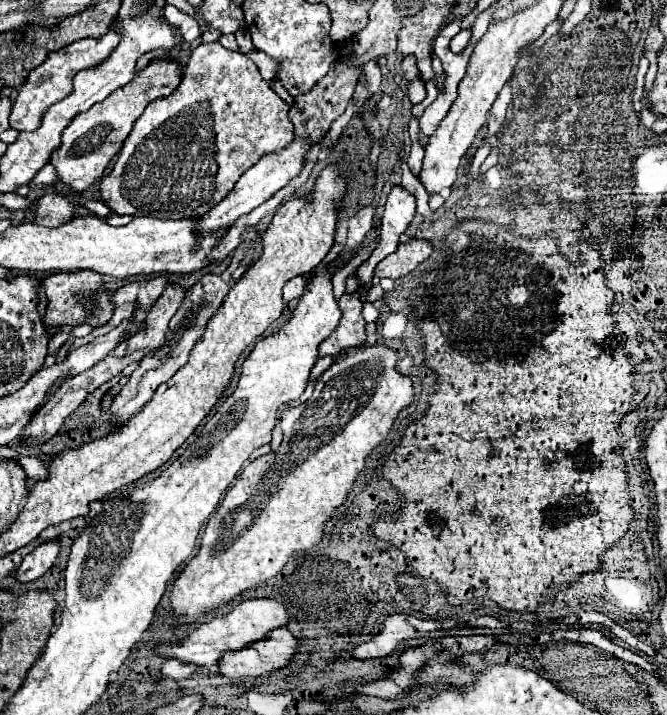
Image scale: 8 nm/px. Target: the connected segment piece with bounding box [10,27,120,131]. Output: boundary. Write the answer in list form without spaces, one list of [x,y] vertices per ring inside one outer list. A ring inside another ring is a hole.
[[[110,27],[110,31],[108,31],[104,37],[100,37],[100,39],[90,39],[90,37],[88,37],[88,39],[74,41],[74,43],[70,43],[68,47],[62,47],[62,49],[58,49],[58,51],[52,51],[42,65],[38,65],[36,69],[32,69],[30,77],[28,77],[26,83],[20,87],[18,97],[16,97],[14,105],[12,105],[10,127],[18,129],[18,131],[34,131],[34,129],[40,125],[40,119],[42,119],[44,111],[46,111],[52,103],[64,99],[64,97],[72,91],[72,77],[74,77],[80,69],[88,69],[88,67],[94,67],[94,65],[98,65],[100,61],[104,61],[104,59],[110,55],[110,51],[118,45],[118,41],[120,41],[120,39],[118,39],[114,27]]]

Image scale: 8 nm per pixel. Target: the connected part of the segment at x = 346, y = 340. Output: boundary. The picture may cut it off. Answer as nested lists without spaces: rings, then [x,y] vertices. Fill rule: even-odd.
[[[358,293],[342,295],[338,301],[342,309],[340,325],[332,331],[332,337],[326,337],[320,345],[320,357],[324,355],[338,355],[340,349],[350,345],[362,345],[366,341],[364,333],[364,317],[362,317],[362,299]]]

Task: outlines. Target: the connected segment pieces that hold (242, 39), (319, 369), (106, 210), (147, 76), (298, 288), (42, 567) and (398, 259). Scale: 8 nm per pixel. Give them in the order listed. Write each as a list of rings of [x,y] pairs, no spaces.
[[[244,27],[236,31],[236,43],[238,43],[238,47],[240,47],[242,53],[250,53],[250,51],[254,49],[252,39],[250,39],[250,33],[248,33]]]
[[[326,356],[322,359],[318,359],[311,371],[310,379],[308,380],[308,382],[311,382],[318,378],[325,370],[327,370],[332,365],[333,362],[334,357],[331,356]]]
[[[87,201],[84,206],[91,214],[94,214],[102,219],[106,219],[111,214],[110,208],[102,201]]]
[[[152,59],[148,67],[136,71],[134,79],[110,93],[102,103],[92,105],[88,111],[78,113],[62,133],[62,143],[52,153],[50,165],[56,169],[58,179],[74,191],[88,189],[94,181],[104,175],[104,169],[112,157],[122,149],[134,121],[142,115],[144,107],[158,97],[166,97],[180,83],[180,67],[168,59]]]
[[[294,277],[284,285],[284,301],[298,299],[304,293],[304,277]]]
[[[46,541],[42,545],[38,545],[32,553],[28,553],[20,567],[18,567],[18,579],[20,581],[34,581],[38,579],[40,575],[44,575],[56,561],[58,557],[58,551],[60,551],[60,541]]]
[[[412,239],[408,243],[400,243],[400,249],[396,249],[396,253],[388,255],[384,261],[380,261],[380,265],[376,265],[374,275],[378,279],[382,279],[382,277],[390,277],[390,279],[404,277],[418,263],[422,263],[430,253],[432,253],[432,247],[428,241]]]

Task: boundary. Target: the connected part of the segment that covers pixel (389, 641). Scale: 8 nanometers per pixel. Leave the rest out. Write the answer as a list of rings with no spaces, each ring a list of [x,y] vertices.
[[[394,613],[388,615],[380,633],[372,635],[370,641],[358,643],[352,649],[352,657],[366,659],[366,657],[386,657],[402,647],[402,639],[412,637],[430,637],[430,629],[426,629],[428,619],[418,619],[414,615]]]

